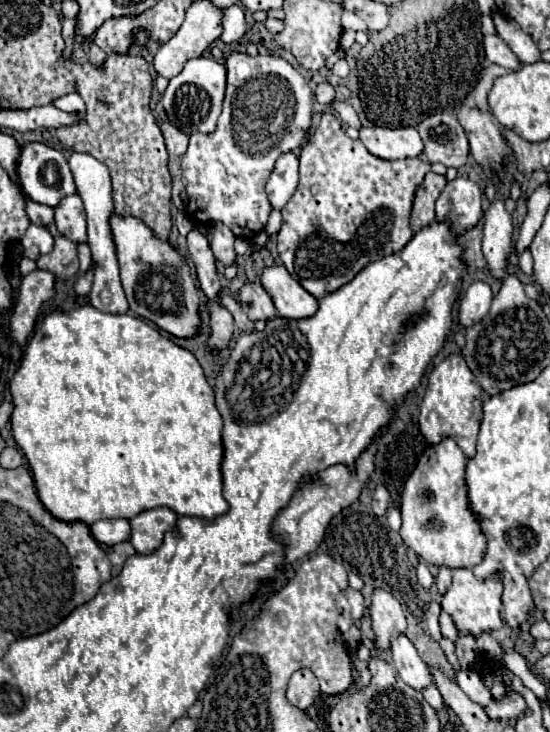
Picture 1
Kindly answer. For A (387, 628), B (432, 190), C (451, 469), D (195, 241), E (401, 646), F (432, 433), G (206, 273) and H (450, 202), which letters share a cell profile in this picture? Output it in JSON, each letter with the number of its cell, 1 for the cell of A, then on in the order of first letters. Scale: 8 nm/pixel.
{"A":1,"B":2,"C":3,"D":4,"E":5,"F":6,"G":4,"H":7}

